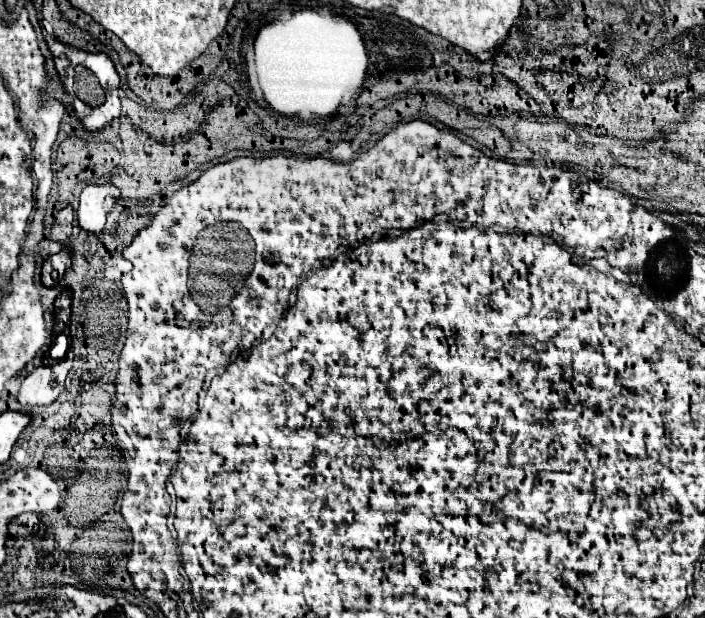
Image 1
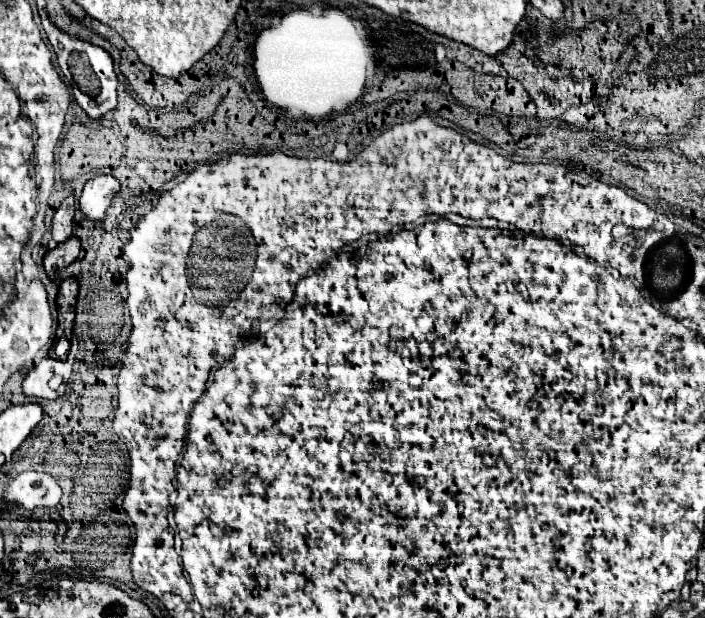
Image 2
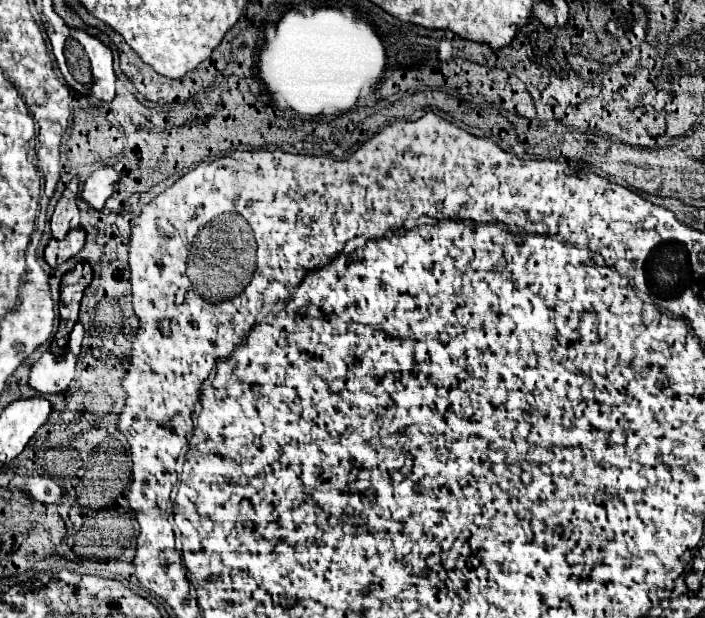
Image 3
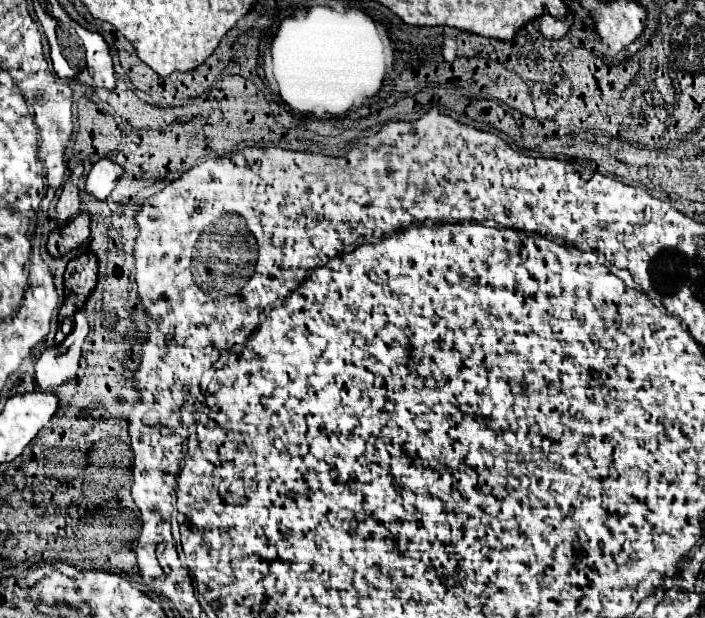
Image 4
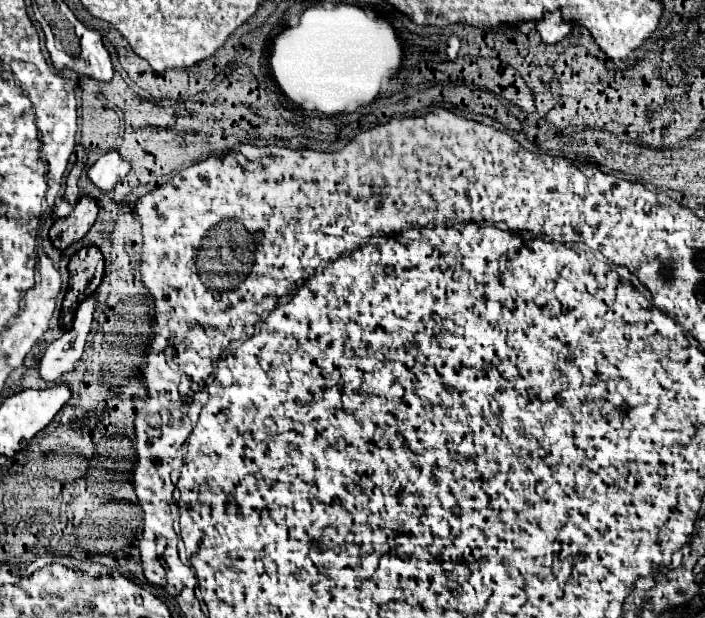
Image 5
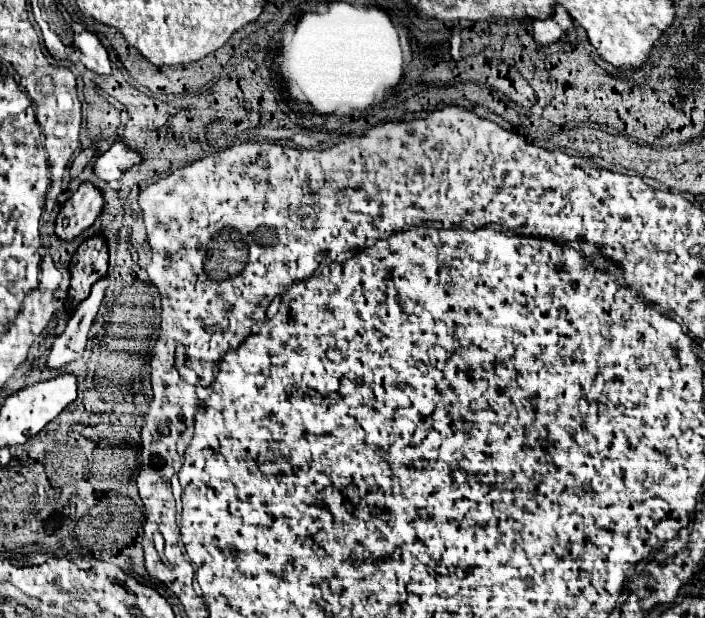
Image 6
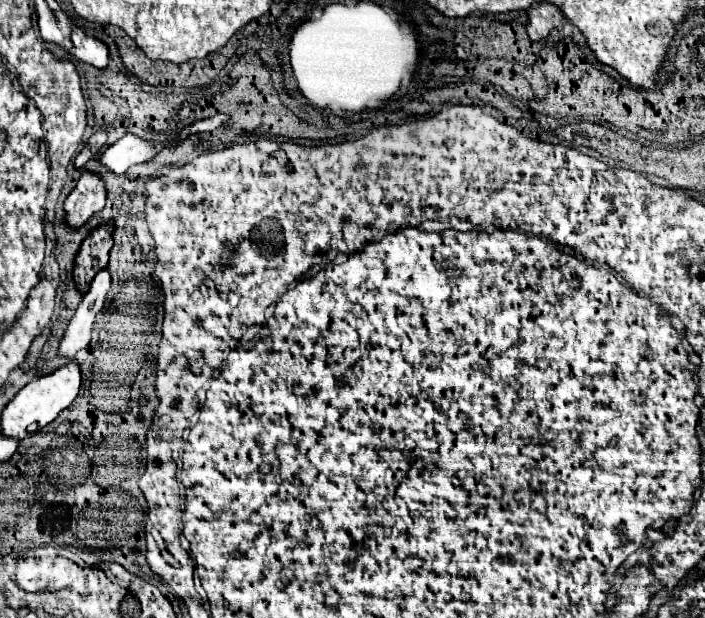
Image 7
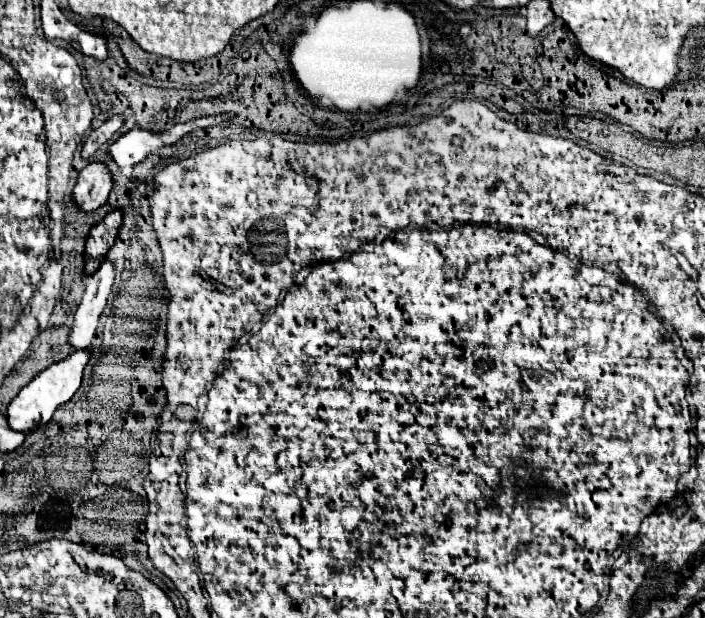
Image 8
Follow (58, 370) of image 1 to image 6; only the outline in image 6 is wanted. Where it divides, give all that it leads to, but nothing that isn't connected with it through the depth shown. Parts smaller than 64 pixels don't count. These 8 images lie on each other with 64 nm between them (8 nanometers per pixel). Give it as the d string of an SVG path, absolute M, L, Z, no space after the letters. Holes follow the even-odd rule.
M108 278L96 282L90 296L78 304L76 312L68 320L66 330L54 340L54 344L50 348L50 354L46 358L48 370L62 370L66 364L70 364L72 360L82 356L86 342L88 342L88 332L90 332L92 320L102 304L106 286L108 286Z

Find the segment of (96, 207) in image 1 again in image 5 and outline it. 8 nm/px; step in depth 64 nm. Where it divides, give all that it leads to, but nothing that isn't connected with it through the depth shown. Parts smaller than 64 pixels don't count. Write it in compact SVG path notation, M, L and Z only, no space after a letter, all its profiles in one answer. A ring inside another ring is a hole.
M114 150L114 152L102 154L94 162L94 166L88 170L88 180L96 188L100 188L104 192L110 192L116 186L116 182L128 174L128 170L130 170L130 164L126 164L122 160L122 156Z

